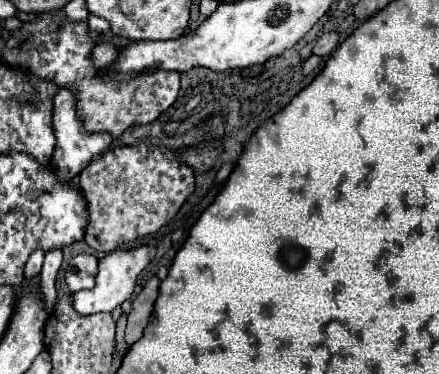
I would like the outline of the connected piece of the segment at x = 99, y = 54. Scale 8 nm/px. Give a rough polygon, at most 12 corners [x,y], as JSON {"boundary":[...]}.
{"boundary":[[110,41],[94,47],[92,59],[96,67],[114,63],[118,49]]}

